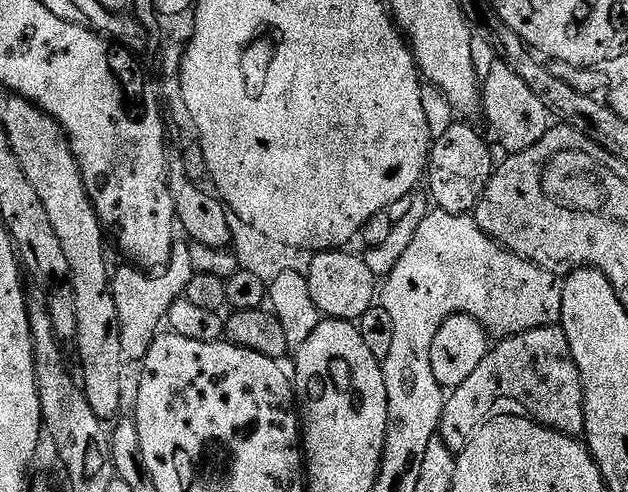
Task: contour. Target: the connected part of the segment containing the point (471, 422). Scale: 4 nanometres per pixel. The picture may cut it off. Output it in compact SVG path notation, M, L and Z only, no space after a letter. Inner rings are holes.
M559 326L535 328L517 336L501 339L497 344L500 345L497 348L495 345L488 351L486 358L482 358L482 366L478 366L478 370L474 370L474 374L470 374L470 378L466 378L462 386L447 393L440 419L439 440L446 442L446 446L454 454L466 450L470 438L480 429L480 425L497 411L496 403L499 400L513 400L523 415L535 420L537 424L561 432L564 436L583 437L584 391L580 381L580 371L572 361L570 342L566 342L564 329Z

